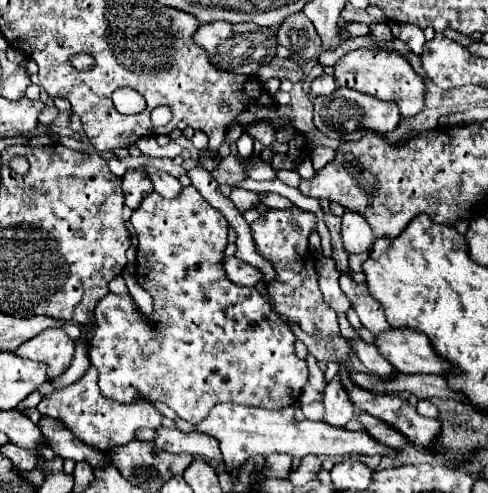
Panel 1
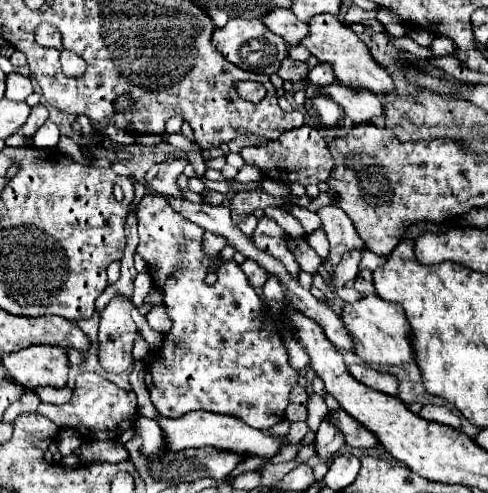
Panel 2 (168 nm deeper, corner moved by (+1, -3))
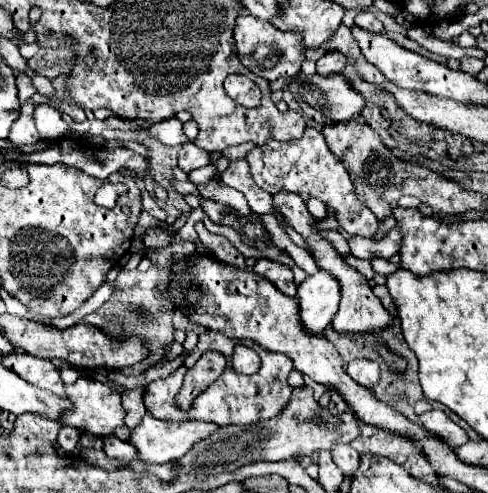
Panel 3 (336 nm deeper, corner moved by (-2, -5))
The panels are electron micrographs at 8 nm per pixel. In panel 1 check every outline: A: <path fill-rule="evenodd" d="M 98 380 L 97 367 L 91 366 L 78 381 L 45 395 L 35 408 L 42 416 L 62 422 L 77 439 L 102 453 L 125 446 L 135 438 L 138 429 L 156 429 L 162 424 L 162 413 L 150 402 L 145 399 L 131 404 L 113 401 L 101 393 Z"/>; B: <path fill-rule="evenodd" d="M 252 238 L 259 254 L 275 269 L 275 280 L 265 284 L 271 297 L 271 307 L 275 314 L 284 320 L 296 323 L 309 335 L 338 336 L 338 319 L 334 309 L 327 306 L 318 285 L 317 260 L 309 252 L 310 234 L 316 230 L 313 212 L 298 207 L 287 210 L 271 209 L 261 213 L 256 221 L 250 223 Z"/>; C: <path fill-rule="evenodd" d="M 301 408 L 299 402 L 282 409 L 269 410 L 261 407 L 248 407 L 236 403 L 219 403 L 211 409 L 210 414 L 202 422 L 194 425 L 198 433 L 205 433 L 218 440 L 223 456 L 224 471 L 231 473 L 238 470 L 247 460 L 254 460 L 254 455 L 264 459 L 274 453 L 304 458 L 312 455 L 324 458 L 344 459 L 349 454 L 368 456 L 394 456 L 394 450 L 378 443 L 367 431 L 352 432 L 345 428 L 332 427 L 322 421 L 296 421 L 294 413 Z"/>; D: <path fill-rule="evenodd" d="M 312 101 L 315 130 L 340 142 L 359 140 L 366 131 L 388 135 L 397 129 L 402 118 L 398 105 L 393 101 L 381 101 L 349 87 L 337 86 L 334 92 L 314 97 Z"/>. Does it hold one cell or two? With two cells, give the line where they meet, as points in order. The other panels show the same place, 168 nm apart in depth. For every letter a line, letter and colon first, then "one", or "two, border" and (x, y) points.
A: one
B: one
C: one
D: one

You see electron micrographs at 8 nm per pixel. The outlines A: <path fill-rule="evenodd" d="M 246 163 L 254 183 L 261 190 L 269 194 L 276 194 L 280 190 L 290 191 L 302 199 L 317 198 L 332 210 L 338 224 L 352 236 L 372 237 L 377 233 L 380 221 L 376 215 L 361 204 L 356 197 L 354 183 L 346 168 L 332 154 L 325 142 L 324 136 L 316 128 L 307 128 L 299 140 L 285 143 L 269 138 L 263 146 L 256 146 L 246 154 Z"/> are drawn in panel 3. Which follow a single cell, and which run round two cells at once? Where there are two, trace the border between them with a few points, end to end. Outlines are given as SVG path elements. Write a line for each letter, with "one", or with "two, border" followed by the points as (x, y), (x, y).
A: one

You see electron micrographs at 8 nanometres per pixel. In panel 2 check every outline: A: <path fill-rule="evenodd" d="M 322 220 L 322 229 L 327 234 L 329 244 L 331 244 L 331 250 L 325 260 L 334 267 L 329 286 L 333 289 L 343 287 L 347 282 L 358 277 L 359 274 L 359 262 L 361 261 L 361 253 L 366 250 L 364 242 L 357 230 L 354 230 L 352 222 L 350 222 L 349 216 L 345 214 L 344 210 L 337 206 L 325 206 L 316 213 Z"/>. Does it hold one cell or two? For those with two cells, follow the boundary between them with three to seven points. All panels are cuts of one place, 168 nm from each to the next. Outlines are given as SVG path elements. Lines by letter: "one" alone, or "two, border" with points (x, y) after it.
A: two, border (361, 251), (357, 247), (349, 249), (341, 257), (336, 267)

